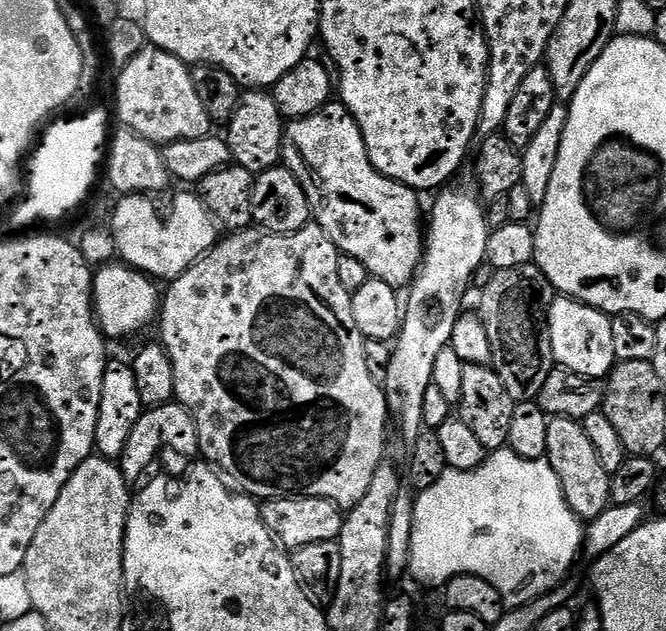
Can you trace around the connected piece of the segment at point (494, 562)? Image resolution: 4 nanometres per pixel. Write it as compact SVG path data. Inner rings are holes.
M505 446L489 454L482 462L482 466L478 466L474 470L454 470L449 468L448 471L442 474L442 478L438 478L438 482L434 482L434 486L423 489L416 496L414 532L410 534L410 562L408 563L410 576L413 576L420 584L437 584L437 586L447 584L455 576L486 578L486 582L490 582L490 586L494 586L494 590L498 590L498 594L509 609L517 608L534 598L546 595L547 592L560 587L569 579L568 571L571 570L576 555L581 555L585 531L585 525L574 514L574 510L570 510L570 506L562 494L558 474L554 474L554 470L549 466L547 459L527 460L518 454L514 454L511 448Z

